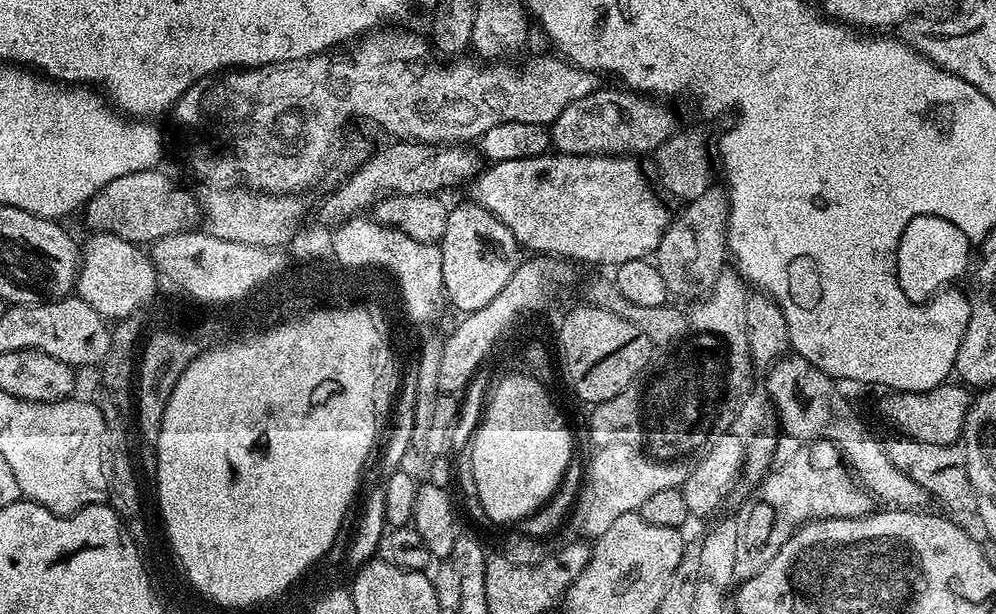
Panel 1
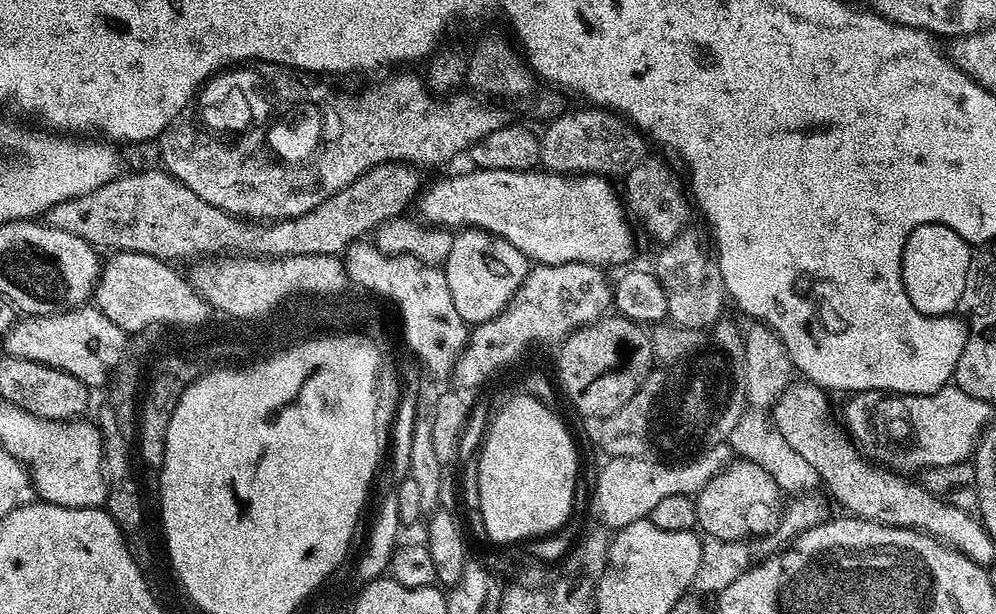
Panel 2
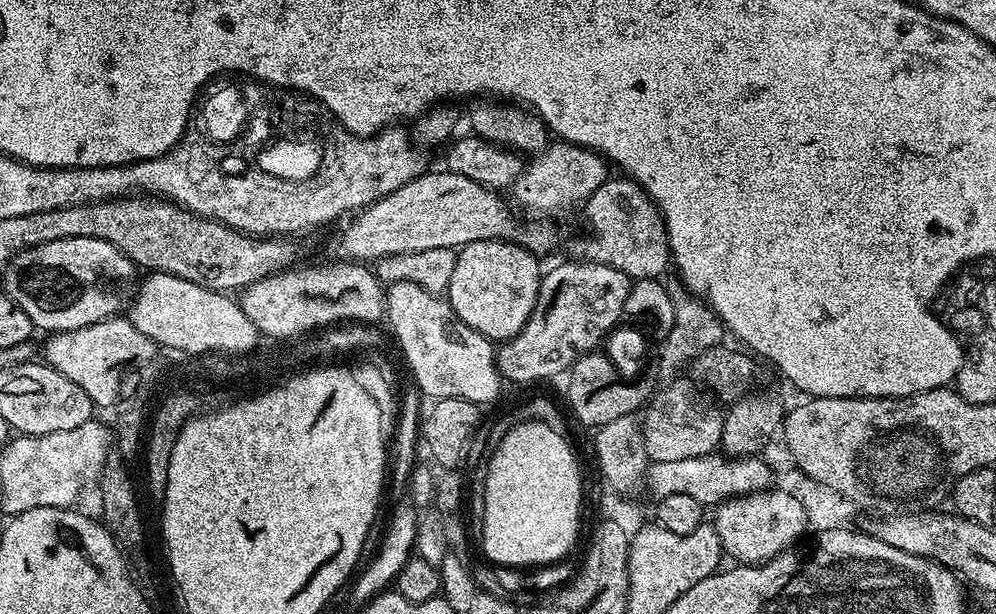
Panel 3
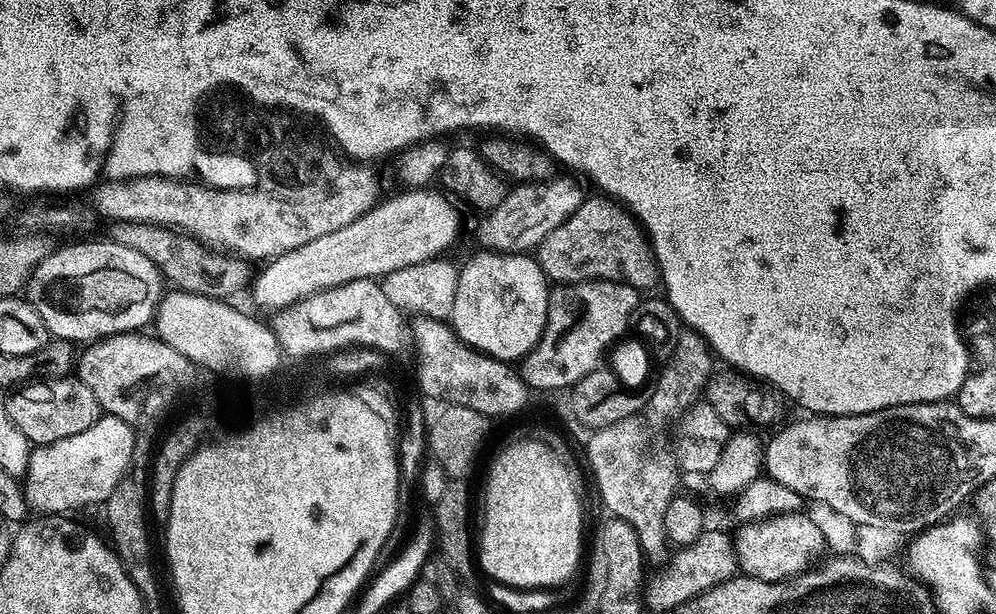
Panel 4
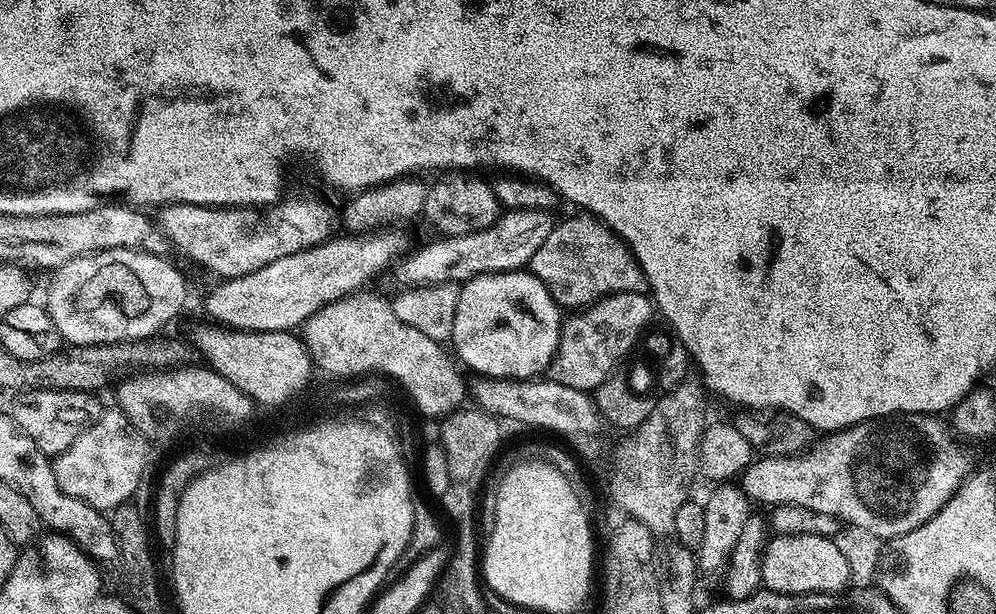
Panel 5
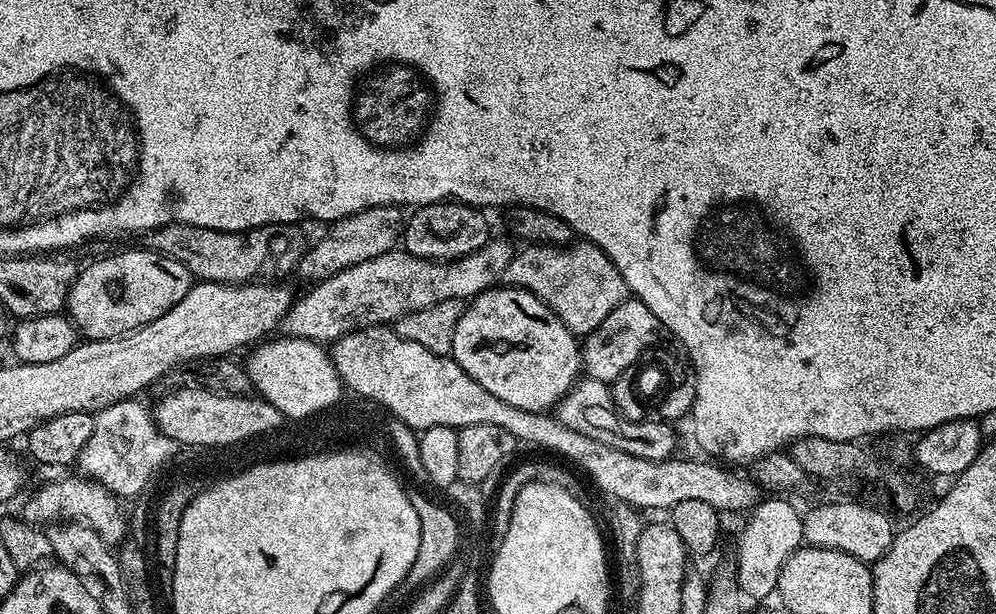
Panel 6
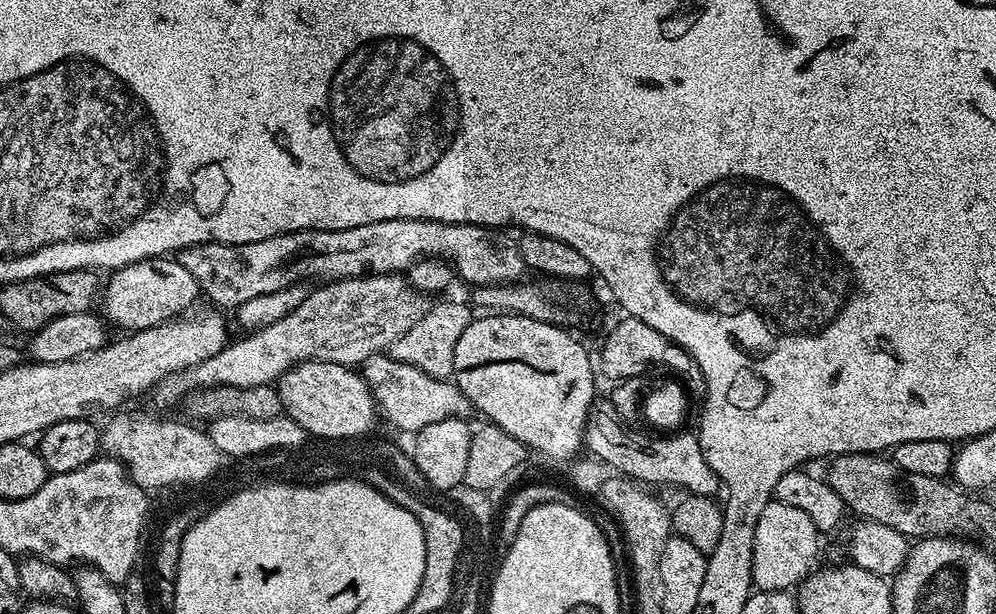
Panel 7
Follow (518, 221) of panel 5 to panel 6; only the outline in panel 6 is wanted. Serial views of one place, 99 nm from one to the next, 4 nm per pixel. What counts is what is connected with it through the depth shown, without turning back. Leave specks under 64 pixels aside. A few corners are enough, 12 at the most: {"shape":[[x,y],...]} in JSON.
{"shape":[[514,247],[393,250],[313,283],[283,335],[335,342],[493,287]]}

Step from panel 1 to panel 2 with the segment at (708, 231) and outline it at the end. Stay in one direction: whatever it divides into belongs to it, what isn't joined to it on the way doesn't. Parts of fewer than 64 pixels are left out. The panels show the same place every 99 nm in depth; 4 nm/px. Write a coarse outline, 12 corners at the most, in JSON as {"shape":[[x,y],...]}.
{"shape":[[691,230],[663,245],[654,271],[668,320],[712,328],[722,274]]}

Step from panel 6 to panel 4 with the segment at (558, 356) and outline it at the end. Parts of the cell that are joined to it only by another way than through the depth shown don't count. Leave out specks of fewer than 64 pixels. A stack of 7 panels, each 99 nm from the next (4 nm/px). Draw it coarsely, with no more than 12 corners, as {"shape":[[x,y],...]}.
{"shape":[[477,251],[460,268],[450,327],[520,362],[548,321],[535,255]]}

